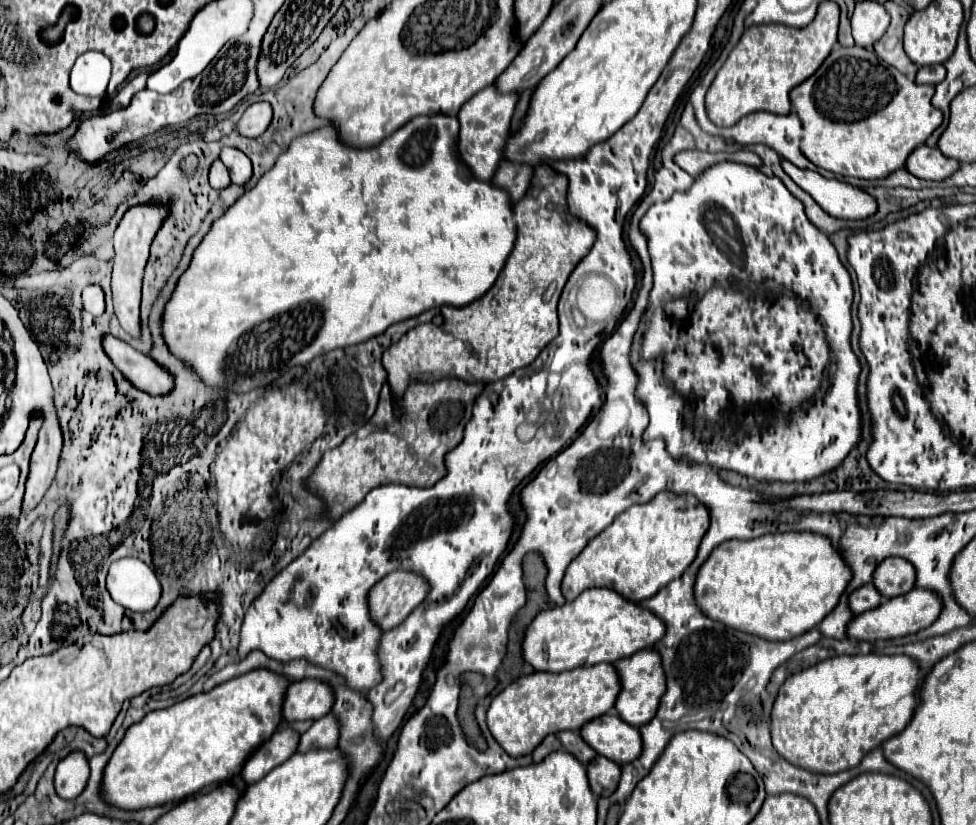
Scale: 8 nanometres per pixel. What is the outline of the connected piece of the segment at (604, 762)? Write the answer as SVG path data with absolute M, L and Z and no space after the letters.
M598 755L592 763L588 763L588 777L590 777L590 787L592 787L594 795L608 797L618 787L620 765Z

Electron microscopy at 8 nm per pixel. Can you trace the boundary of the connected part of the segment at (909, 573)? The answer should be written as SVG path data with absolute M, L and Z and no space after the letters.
M900 557L884 559L874 571L874 585L884 599L892 599L908 593L916 585L916 571L912 571L912 563Z

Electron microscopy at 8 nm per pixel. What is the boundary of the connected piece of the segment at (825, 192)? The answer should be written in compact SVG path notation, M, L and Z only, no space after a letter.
M788 161L782 163L784 171L830 215L838 219L866 219L876 213L876 201L866 191L836 179L824 179L820 173L798 169Z

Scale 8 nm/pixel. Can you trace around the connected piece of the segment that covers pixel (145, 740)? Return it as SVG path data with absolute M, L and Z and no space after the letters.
M256 669L248 675L240 675L214 687L208 693L192 695L168 709L158 709L148 713L140 723L132 725L122 743L116 747L110 763L104 769L104 799L116 807L124 809L144 809L164 805L168 801L182 801L188 795L198 793L200 789L230 781L240 775L246 759L266 743L282 723L280 719L280 699L284 699L284 687L288 679L272 675L272 671Z

